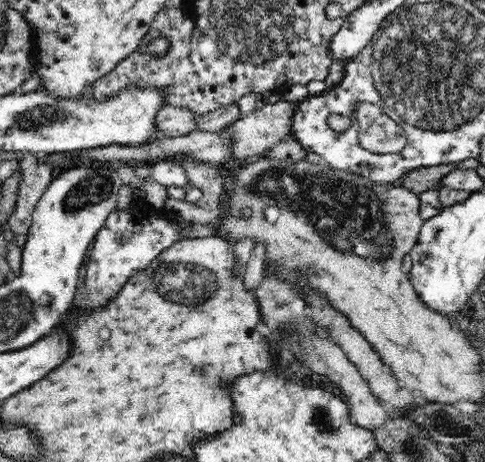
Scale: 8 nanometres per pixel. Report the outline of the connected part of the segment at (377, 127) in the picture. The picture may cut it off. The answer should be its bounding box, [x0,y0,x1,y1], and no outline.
[354,103,407,154]

